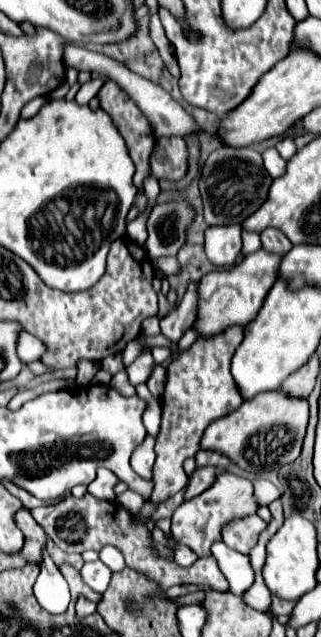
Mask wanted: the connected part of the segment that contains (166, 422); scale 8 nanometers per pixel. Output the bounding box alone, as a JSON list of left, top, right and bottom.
[152,327,244,503]

